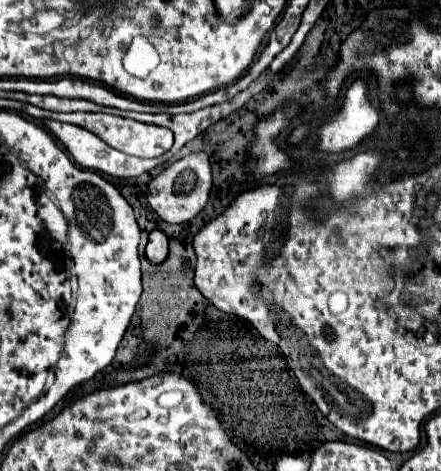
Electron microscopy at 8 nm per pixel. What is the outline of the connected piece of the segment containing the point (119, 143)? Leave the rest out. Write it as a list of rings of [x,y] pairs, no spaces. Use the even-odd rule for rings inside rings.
[[[23,105],[23,111],[31,117],[37,117],[37,119],[57,119],[57,121],[67,121],[67,123],[79,125],[79,127],[95,133],[97,137],[101,137],[113,149],[123,151],[127,155],[135,155],[135,157],[159,157],[159,155],[167,153],[173,145],[171,129],[157,127],[157,125],[147,125],[147,123],[139,123],[139,121],[131,121],[131,119],[123,119],[123,117],[117,117],[117,115],[105,115],[105,113],[53,113],[53,111],[33,107],[33,105]]]

